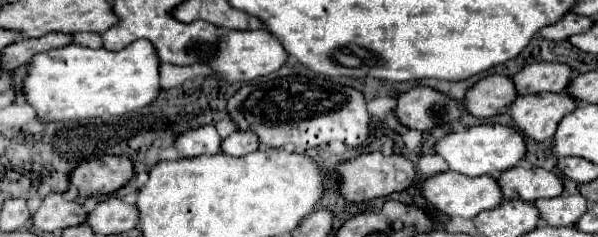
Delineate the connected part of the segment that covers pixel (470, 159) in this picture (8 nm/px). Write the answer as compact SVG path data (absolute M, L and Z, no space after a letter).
M475 125L461 133L449 133L437 143L437 153L449 163L449 169L465 175L491 175L499 177L503 171L519 165L527 153L525 137L509 125Z

